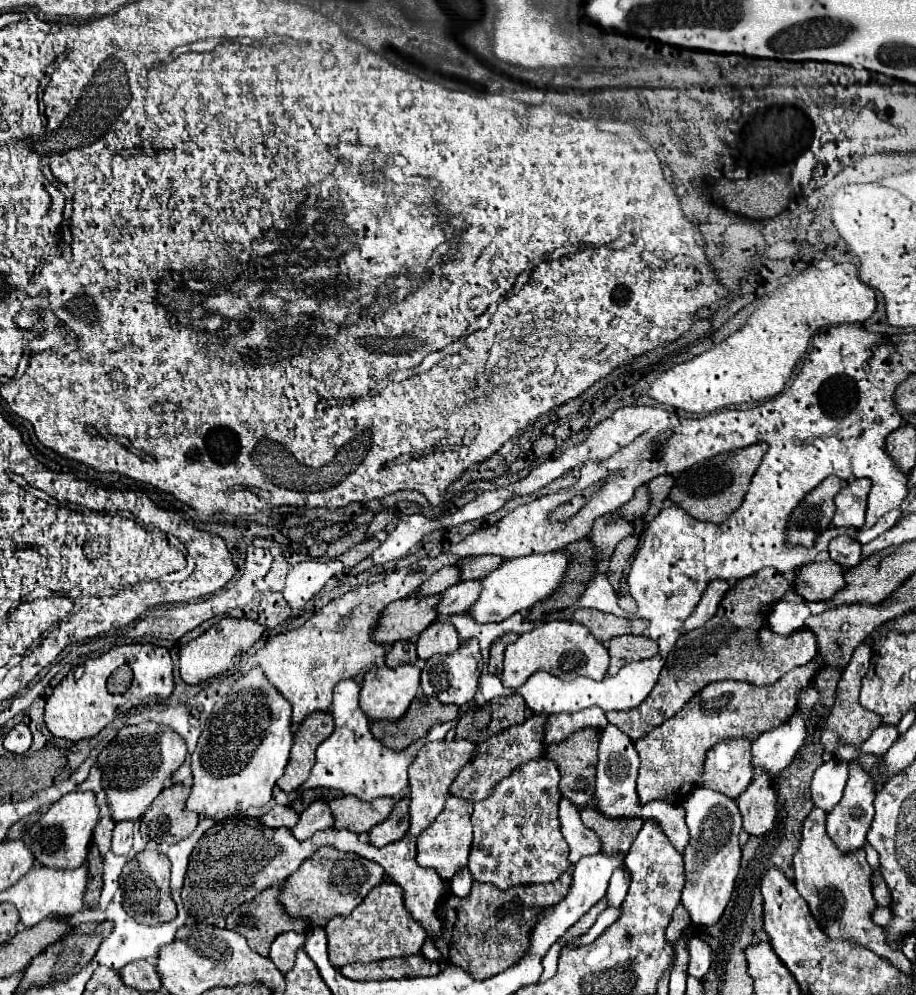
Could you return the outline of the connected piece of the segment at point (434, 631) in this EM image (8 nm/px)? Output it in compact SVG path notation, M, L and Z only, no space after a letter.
M449 621L431 623L417 639L419 659L427 659L435 653L453 653L459 647L459 637Z

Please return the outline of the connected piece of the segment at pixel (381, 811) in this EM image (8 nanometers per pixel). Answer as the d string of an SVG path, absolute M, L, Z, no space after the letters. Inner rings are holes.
M345 795L341 799L333 799L329 809L333 813L333 829L349 829L357 835L367 833L371 827L379 825L393 809L395 801L389 797L381 797L375 801L361 801L353 795Z

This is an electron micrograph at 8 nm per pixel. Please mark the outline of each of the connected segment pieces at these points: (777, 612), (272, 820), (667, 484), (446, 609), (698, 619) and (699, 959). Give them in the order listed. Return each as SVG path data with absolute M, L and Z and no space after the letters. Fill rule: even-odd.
M789 589L789 593L785 593L785 597L781 601L777 601L777 605L773 605L773 611L767 615L767 621L769 621L769 629L773 629L773 633L777 631L785 637L785 635L801 629L801 625L807 617L809 617L807 601L803 597L799 597L793 589Z
M273 805L265 815L263 815L263 823L267 827L287 827L293 829L299 821L299 815L291 809L291 807L283 807L283 805Z
M661 475L661 477L655 477L653 481L649 481L647 485L649 485L649 491L651 491L651 509L645 517L645 521L651 521L653 517L659 515L665 499L669 497L669 491L673 487L673 477L671 475Z
M481 579L473 581L461 581L453 587L449 587L445 593L441 593L441 603L437 605L439 615L457 615L465 613L473 601L477 601L477 595L481 595Z
M723 579L711 581L711 583L707 585L705 593L701 595L701 601L697 603L695 611L693 611L693 613L689 615L689 619L685 621L685 625L683 625L685 631L697 629L697 627L701 627L705 621L709 621L709 619L715 615L715 611L717 611L717 607L719 607L723 595L727 593L727 589L729 589L727 581L723 581Z
M699 937L689 939L689 975L701 979L709 971L711 963L711 947L703 943Z

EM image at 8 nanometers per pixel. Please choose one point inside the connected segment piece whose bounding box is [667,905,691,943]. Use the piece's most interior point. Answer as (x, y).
(680, 918)

